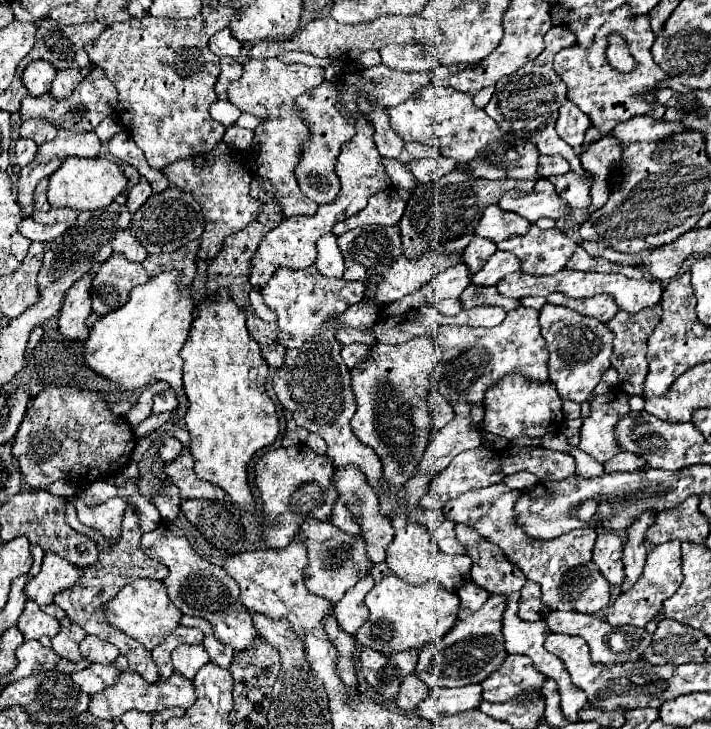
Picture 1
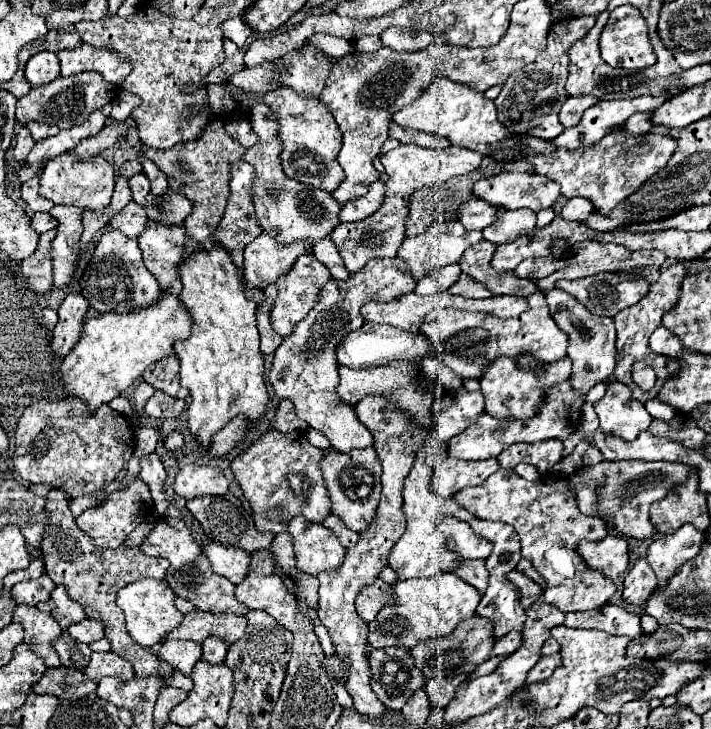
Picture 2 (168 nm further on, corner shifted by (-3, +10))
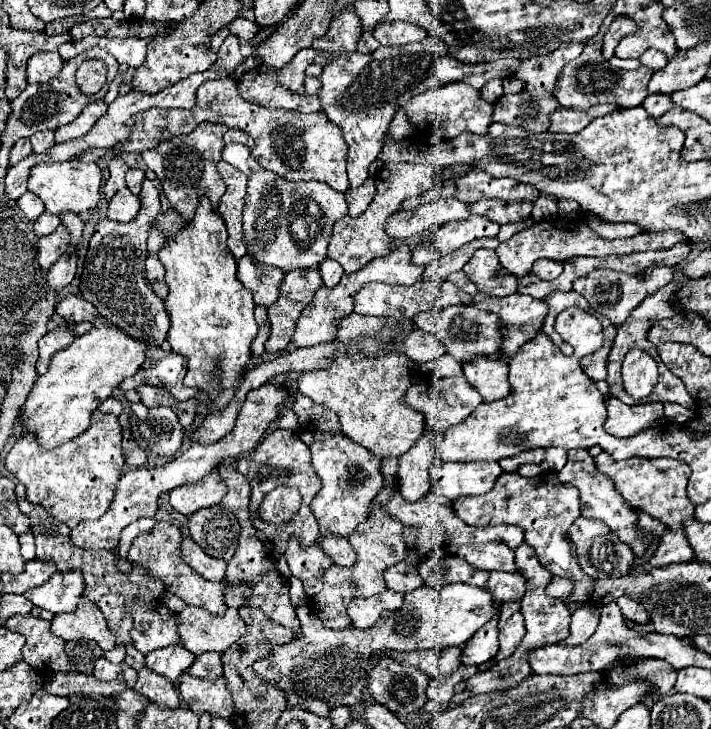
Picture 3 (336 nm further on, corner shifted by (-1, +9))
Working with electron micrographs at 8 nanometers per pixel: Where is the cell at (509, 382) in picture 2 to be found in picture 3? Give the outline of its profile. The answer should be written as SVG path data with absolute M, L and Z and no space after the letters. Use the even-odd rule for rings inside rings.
M472 357L462 365L468 383L482 395L484 401L498 401L510 395L506 377L506 361L502 357Z

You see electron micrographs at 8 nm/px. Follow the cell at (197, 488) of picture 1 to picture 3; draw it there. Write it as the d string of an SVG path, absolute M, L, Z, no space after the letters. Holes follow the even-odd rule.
M214 469L200 479L198 483L190 483L190 485L180 485L176 489L170 491L170 505L182 513L182 515L192 515L194 511L202 509L202 507L210 507L216 505L218 501L224 499L226 495L226 483L222 481L222 477L218 473L214 473Z

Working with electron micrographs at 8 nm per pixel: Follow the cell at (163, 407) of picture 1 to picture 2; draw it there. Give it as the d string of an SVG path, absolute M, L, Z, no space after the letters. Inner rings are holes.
M176 354L166 356L164 360L158 360L156 364L152 364L152 368L144 372L142 380L146 380L150 386L158 390L164 390L172 398L188 396L188 390L180 386L180 360L176 358Z

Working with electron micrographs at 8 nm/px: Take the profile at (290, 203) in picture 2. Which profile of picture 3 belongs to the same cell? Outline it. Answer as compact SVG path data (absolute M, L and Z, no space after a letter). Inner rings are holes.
M230 143L222 151L222 159L248 175L248 193L243 208L244 243L256 261L290 269L318 267L326 259L332 225L348 215L344 193L334 191L320 181L286 181L272 171L266 171L246 145Z

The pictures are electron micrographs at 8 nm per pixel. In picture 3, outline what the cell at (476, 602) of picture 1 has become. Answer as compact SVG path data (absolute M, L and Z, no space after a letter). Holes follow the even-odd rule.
M448 555L436 561L436 557L426 557L422 565L418 565L418 573L430 587L440 587L446 583L468 583L476 587L484 587L490 573L482 569L474 569L466 561L456 555Z

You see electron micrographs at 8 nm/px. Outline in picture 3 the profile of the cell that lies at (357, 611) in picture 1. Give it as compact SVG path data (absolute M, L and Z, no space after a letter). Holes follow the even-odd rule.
M386 589L386 591L378 593L378 595L350 601L348 615L350 615L354 627L368 629L368 627L372 627L378 621L380 613L384 609L398 609L400 605L402 605L402 593Z

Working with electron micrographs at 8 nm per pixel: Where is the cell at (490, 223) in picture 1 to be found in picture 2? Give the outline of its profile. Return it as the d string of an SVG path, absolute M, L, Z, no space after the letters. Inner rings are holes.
M468 200L468 204L462 204L460 208L456 208L456 220L462 222L468 230L484 230L486 226L492 224L494 216L498 210L496 206L486 204L484 200Z

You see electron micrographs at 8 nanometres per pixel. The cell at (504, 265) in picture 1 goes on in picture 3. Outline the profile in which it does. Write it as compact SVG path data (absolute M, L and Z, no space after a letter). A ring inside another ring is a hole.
M552 219L552 221L542 221L542 223L534 223L532 227L526 227L524 231L518 231L514 237L510 237L508 241L500 243L496 247L496 255L500 257L500 263L504 269L508 269L510 273L514 273L516 277L528 275L530 273L530 265L536 259L554 259L554 261L568 261L570 257L576 255L590 255L590 257L606 257L606 255L628 255L628 253L638 253L638 251L658 251L658 249L670 249L676 243L688 243L694 245L684 233L678 231L662 231L662 233L640 233L638 237L630 237L630 239L600 239L594 237L594 233L590 233L590 229L586 229L586 225L582 223L574 223L568 219Z

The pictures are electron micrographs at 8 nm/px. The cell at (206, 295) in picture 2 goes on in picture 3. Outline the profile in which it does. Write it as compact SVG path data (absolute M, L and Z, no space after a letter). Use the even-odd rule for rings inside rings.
M202 199L192 223L188 223L186 229L182 229L178 235L166 241L164 249L158 253L166 269L164 279L168 285L168 297L164 299L166 311L170 315L168 343L174 353L184 355L188 359L188 373L184 377L184 385L196 387L202 393L206 393L208 411L224 409L232 401L252 357L250 343L258 333L258 325L254 321L256 303L250 297L250 291L246 291L246 287L236 277L236 257L226 247L226 237L228 235L224 221L218 217L218 213L210 209L210 201Z

